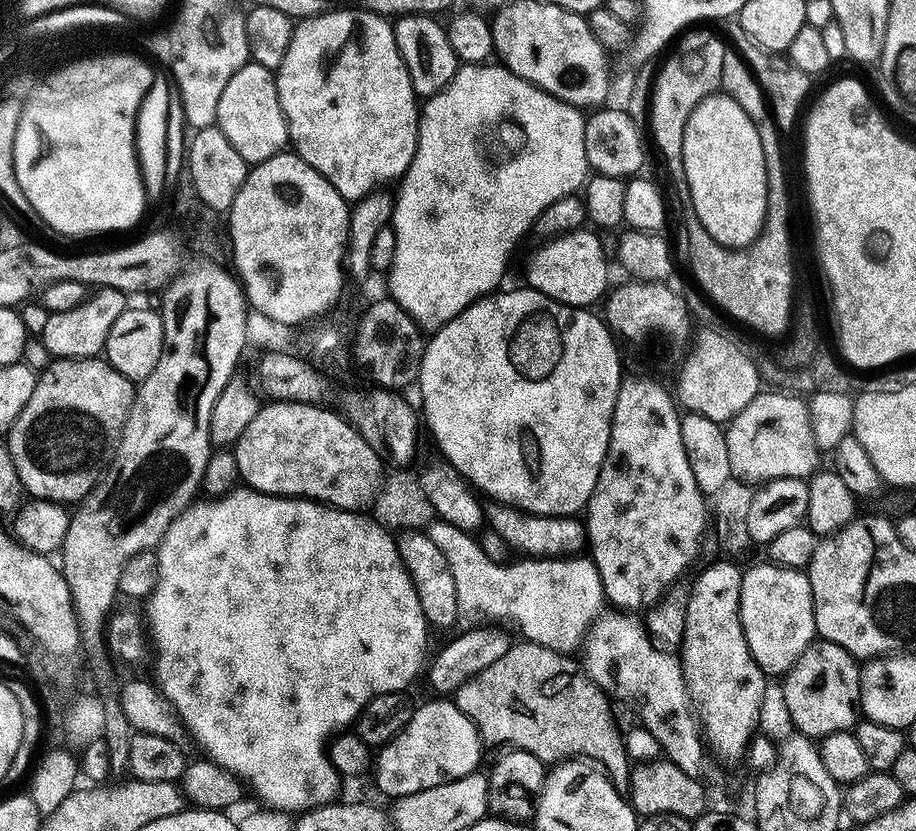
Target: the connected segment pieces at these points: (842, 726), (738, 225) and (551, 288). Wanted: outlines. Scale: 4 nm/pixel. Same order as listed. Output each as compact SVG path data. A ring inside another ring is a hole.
M814 642L800 657L798 668L799 671L804 671L800 685L796 688L796 692L800 696L794 697L793 695L790 700L792 723L795 724L796 731L811 738L834 736L839 732L852 732L855 729L856 716L854 713L848 712L848 708L855 709L859 705L862 687L862 668L856 657L837 644Z
M711 94L692 110L692 116L685 124L684 160L694 212L706 230L728 249L748 248L755 243L758 228L748 224L748 219L756 212L756 191L759 188L761 191L765 179L763 144L756 125L734 97Z
M568 230L549 239L548 245L538 249L528 264L527 283L553 298L559 297L559 292L568 292L572 288L576 302L592 306L600 296L600 279L604 276L604 244L595 236L595 231L586 231Z

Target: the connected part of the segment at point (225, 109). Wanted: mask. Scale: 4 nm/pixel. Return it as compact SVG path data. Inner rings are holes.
M249 62L245 64L242 70L238 70L232 78L229 85L226 86L225 93L222 94L218 105L216 123L218 125L219 135L234 146L234 150L244 159L245 164L255 166L266 162L270 158L280 155L289 147L290 137L288 134L288 119L282 110L282 102L278 94L278 86L273 69L263 68L261 64Z

